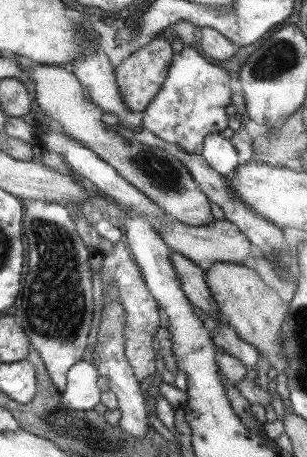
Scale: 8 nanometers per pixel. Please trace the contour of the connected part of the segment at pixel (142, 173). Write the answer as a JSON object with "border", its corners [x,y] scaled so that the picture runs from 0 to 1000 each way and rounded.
{"border":[[[62,129],[72,162],[107,177],[114,221],[134,245],[163,263],[189,267],[195,280],[241,302],[274,324],[309,333],[326,350],[355,359],[417,403],[482,431],[557,481],[612,495],[678,495],[700,479],[684,468],[684,442],[668,425],[642,416],[619,379],[577,339],[541,337],[515,324],[489,324],[433,306],[404,306],[378,295],[378,284],[345,282],[326,263],[332,241],[306,232],[277,208],[218,142],[130,142],[98,129]]]}

